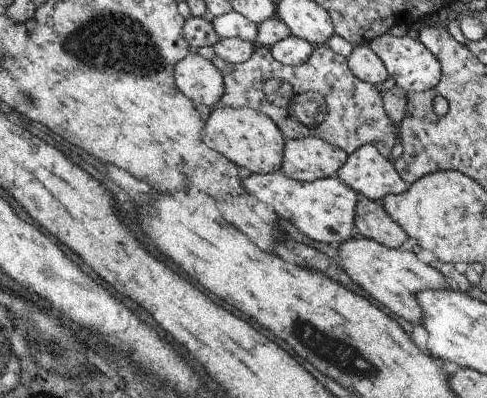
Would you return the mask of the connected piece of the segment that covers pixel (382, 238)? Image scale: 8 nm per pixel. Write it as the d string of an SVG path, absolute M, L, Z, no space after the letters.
M362 198L357 202L355 214L357 232L381 245L399 249L409 236L383 207L381 200Z

